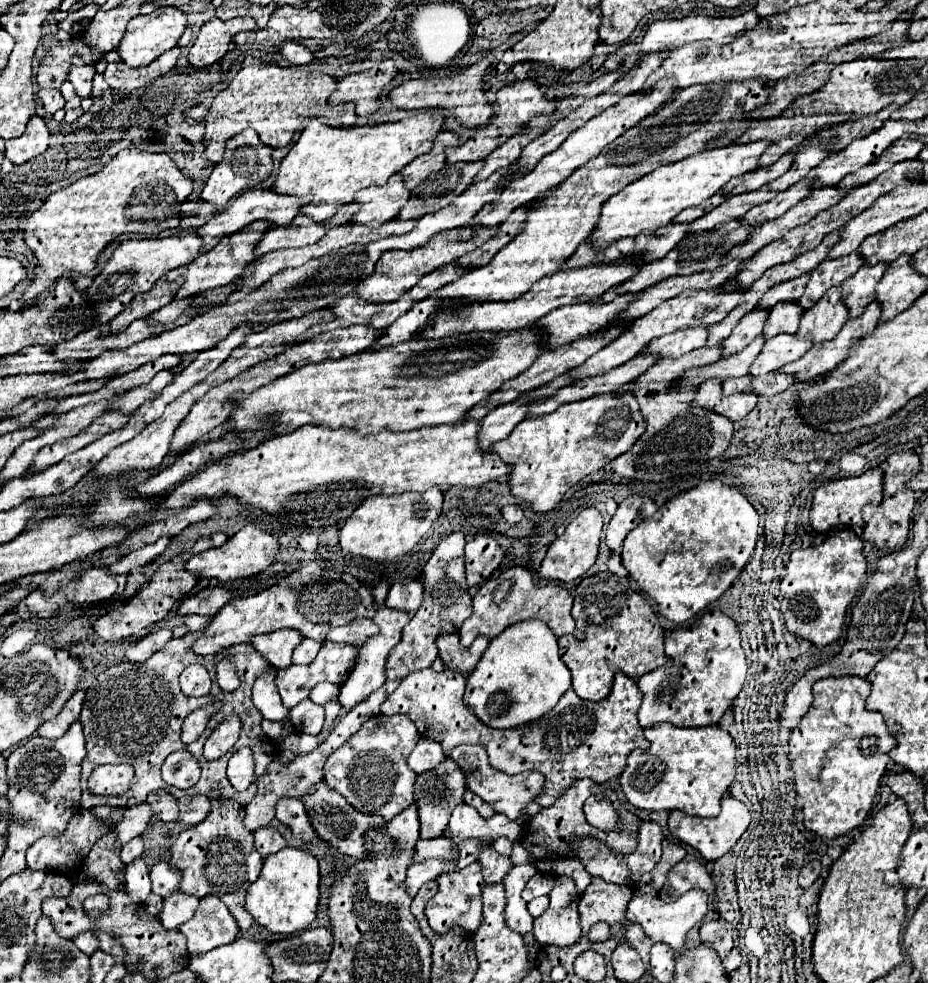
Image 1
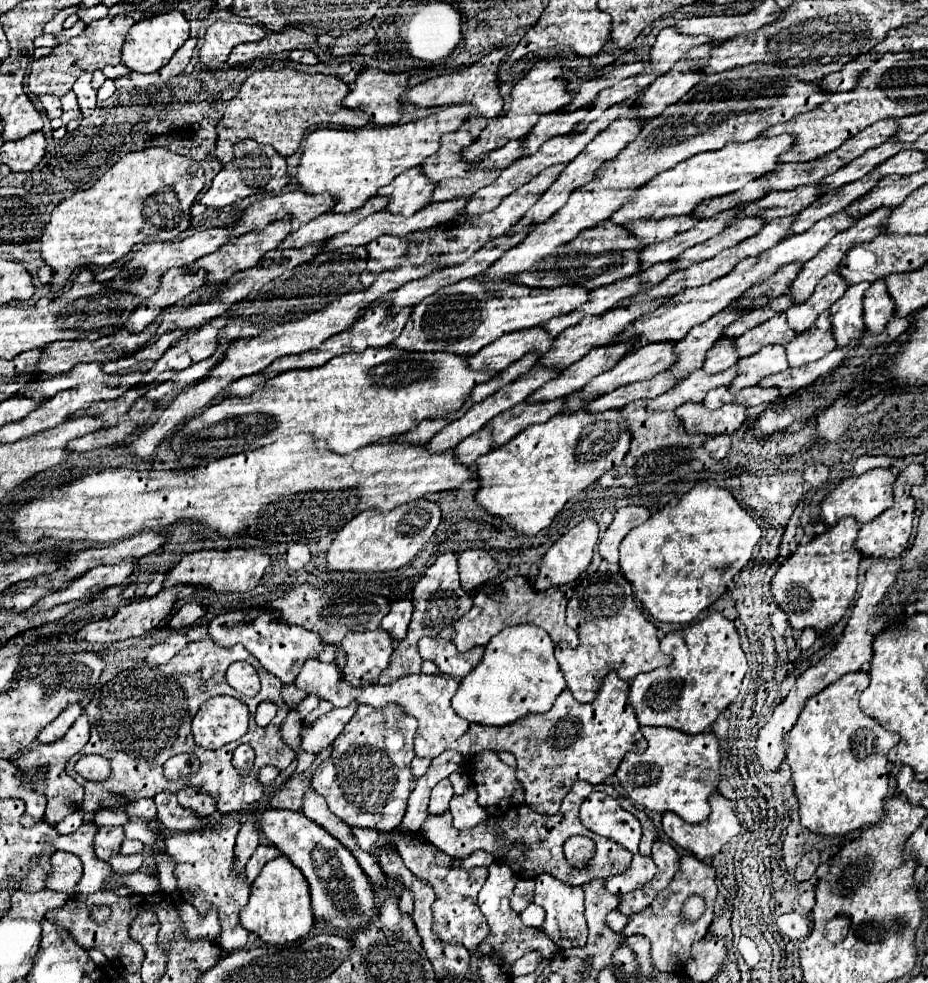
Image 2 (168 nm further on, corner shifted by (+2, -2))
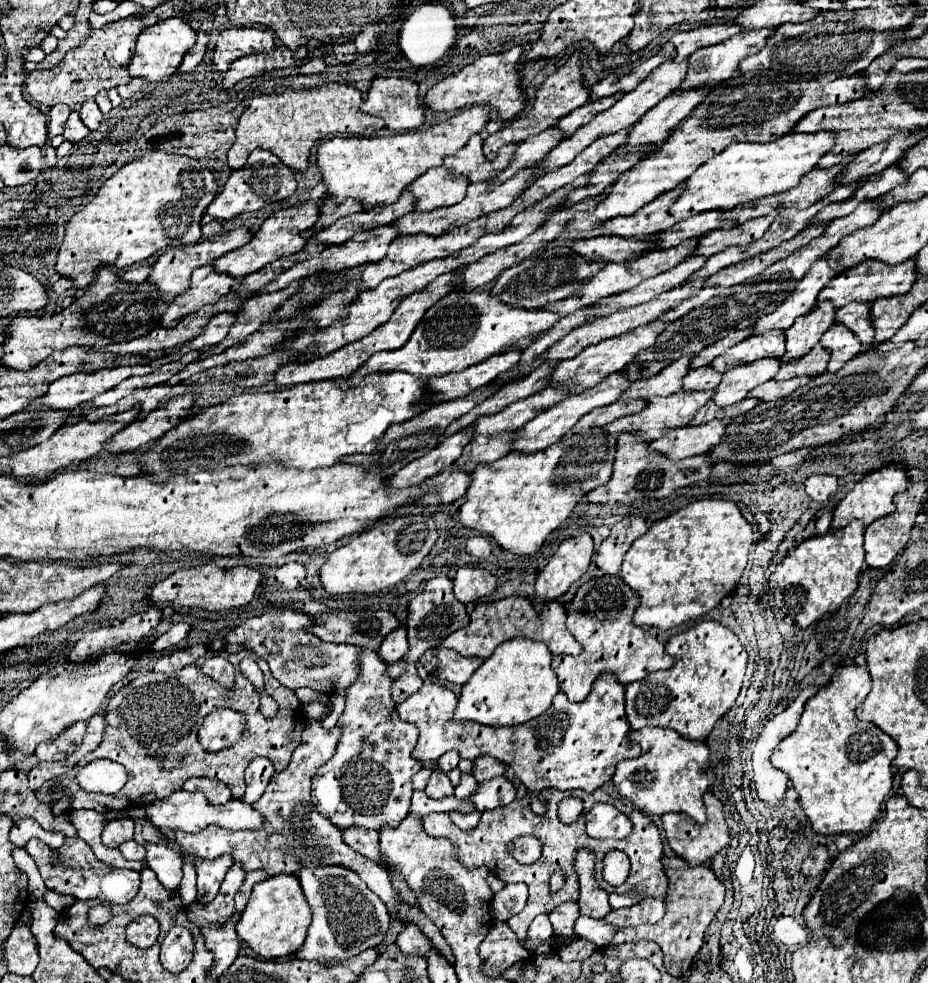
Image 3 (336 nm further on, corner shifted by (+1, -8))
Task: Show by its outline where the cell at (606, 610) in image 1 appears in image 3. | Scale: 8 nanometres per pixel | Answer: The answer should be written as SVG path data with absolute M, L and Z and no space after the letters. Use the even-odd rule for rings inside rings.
M601 576L579 586L567 612L567 628L575 640L581 642L583 652L579 656L553 656L553 670L559 678L559 686L571 702L583 702L597 676L603 672L611 672L621 684L629 684L643 680L649 672L673 666L673 658L665 654L663 644L647 630L633 624L637 604L639 594L619 576Z

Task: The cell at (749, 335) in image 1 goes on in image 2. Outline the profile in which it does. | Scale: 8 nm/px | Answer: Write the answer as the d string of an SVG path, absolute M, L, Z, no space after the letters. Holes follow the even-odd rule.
M720 338L706 354L706 362L702 366L702 370L706 370L706 374L718 374L722 370L728 370L730 366L734 366L738 362L738 354L734 350L734 340L728 338Z

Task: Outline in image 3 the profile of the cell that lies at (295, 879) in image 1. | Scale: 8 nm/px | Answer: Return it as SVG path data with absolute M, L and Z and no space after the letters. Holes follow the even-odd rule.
M279 874L253 886L251 898L237 924L237 934L261 958L275 960L275 958L287 958L303 946L309 924L311 924L311 910L303 896L297 876Z

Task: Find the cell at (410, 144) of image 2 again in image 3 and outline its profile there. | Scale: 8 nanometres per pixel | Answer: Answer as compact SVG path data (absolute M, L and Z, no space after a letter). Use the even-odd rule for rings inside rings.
M471 106L455 114L447 122L417 132L403 132L379 138L325 140L317 148L317 166L321 172L321 182L327 184L325 196L335 204L353 198L361 202L363 208L391 204L401 196L401 192L405 190L407 184L411 184L411 180L419 178L433 166L441 166L443 156L455 154L459 148L463 148L471 134L483 130L487 120L489 120L487 106Z

